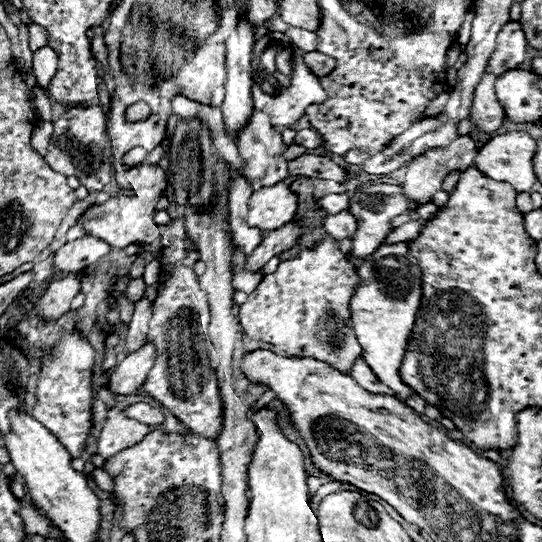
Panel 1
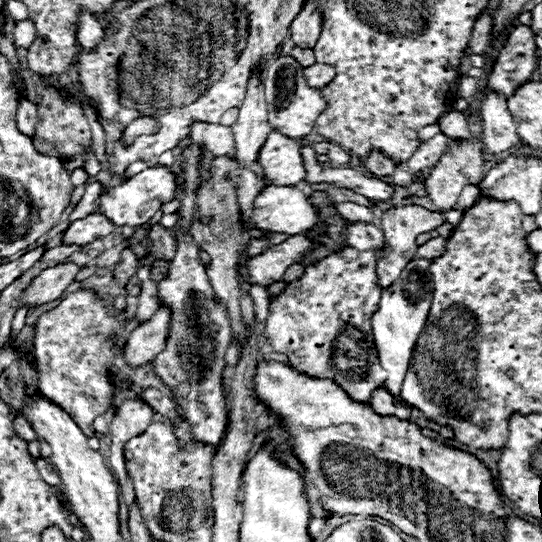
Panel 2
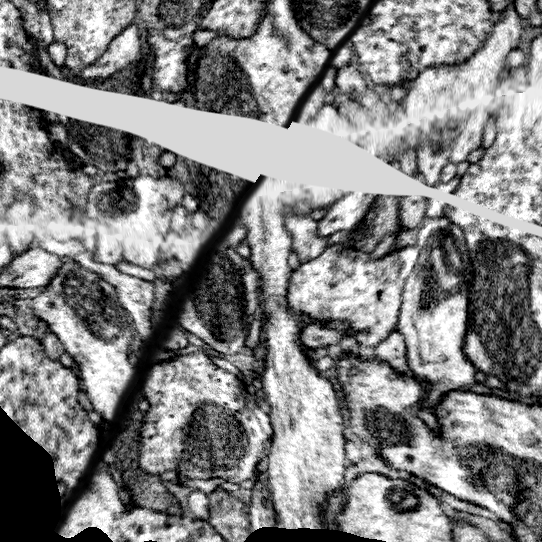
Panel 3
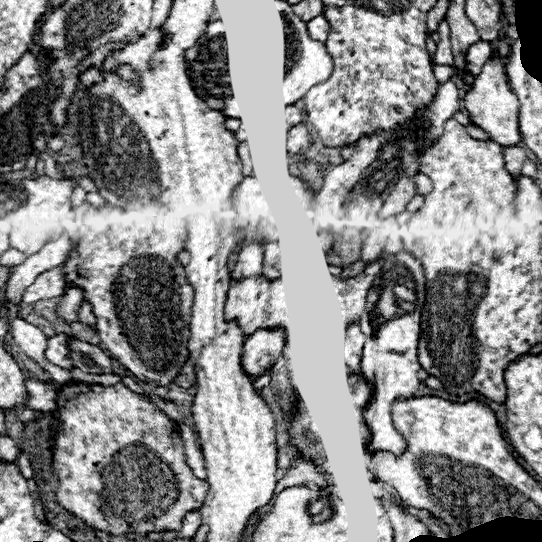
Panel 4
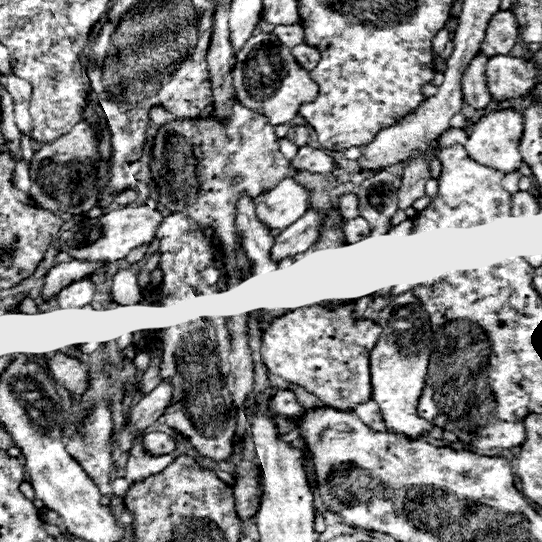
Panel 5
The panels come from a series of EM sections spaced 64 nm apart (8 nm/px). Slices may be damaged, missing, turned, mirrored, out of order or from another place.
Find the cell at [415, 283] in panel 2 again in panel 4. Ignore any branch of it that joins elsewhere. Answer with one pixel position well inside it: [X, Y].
[390, 362]

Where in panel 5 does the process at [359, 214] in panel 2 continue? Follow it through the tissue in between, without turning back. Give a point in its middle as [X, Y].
[348, 204]

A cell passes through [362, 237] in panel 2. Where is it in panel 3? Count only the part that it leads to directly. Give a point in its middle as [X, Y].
[414, 209]

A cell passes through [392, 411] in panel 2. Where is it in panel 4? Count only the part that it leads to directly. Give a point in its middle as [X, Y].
[351, 354]

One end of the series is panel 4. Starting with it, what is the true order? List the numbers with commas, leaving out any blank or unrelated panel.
4, 3, 5, 1, 2

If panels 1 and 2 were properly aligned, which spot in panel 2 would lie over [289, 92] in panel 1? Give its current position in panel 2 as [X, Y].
[298, 107]

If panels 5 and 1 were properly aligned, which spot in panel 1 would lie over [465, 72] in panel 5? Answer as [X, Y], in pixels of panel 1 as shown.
[473, 84]

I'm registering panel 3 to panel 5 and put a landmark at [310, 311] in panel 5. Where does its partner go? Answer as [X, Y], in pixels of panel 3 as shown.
[342, 248]

